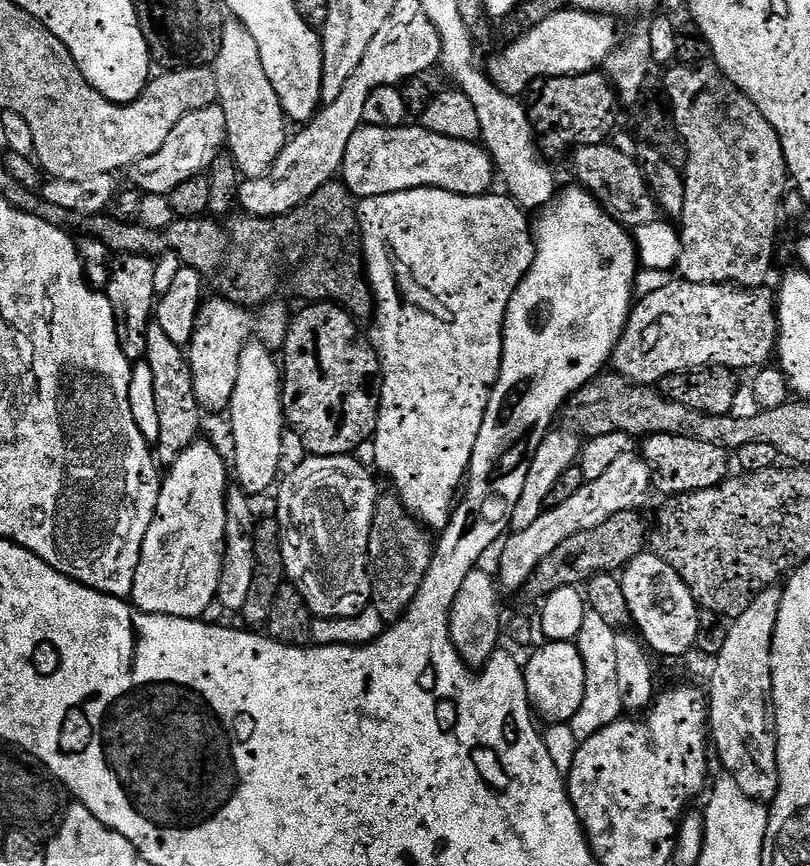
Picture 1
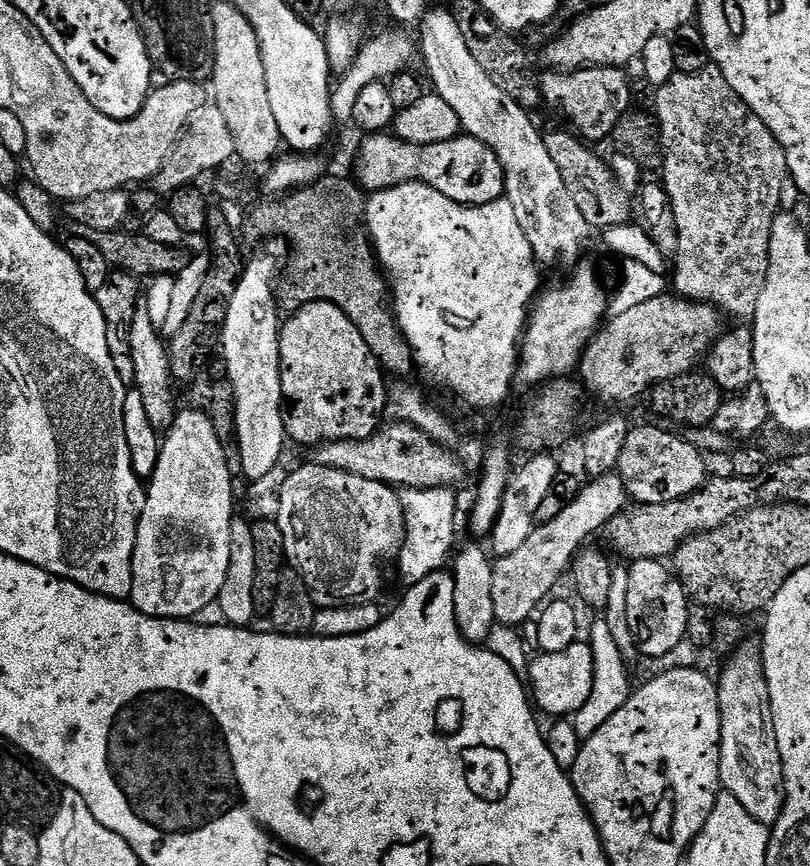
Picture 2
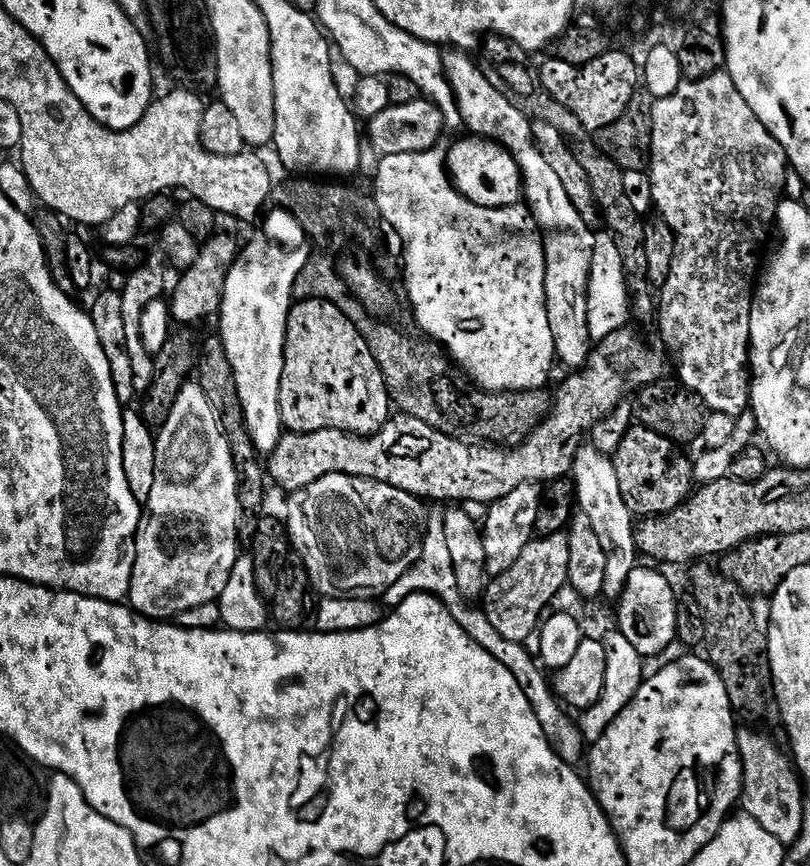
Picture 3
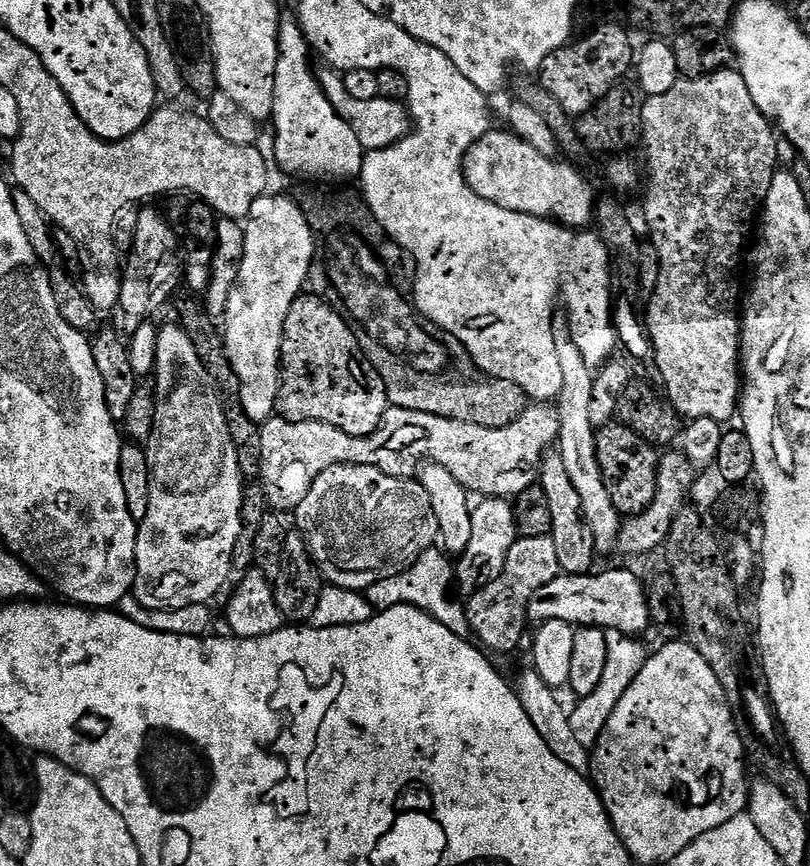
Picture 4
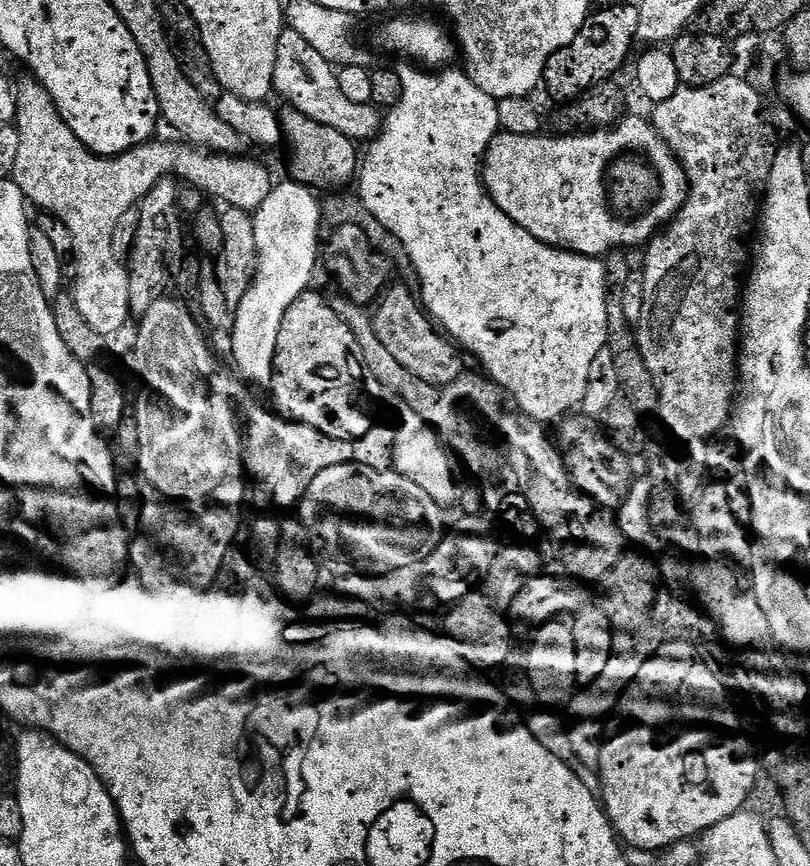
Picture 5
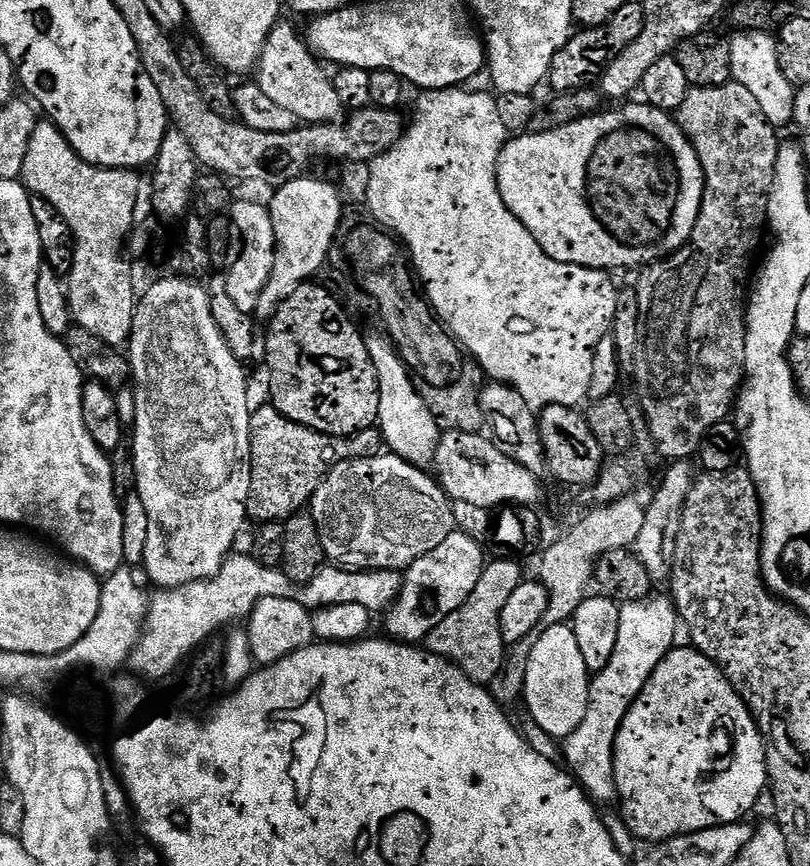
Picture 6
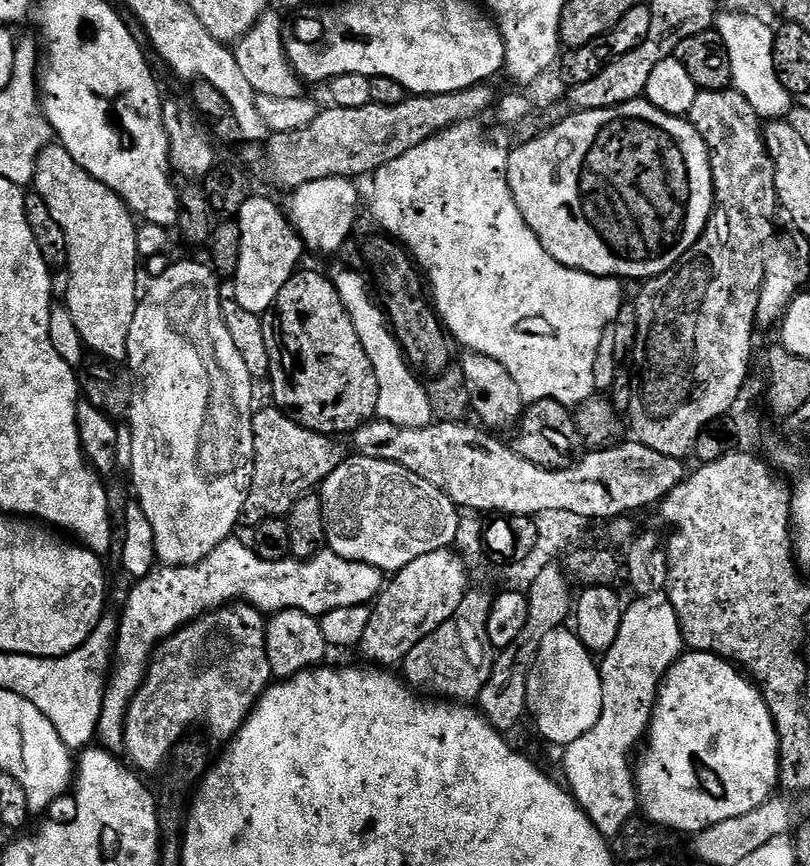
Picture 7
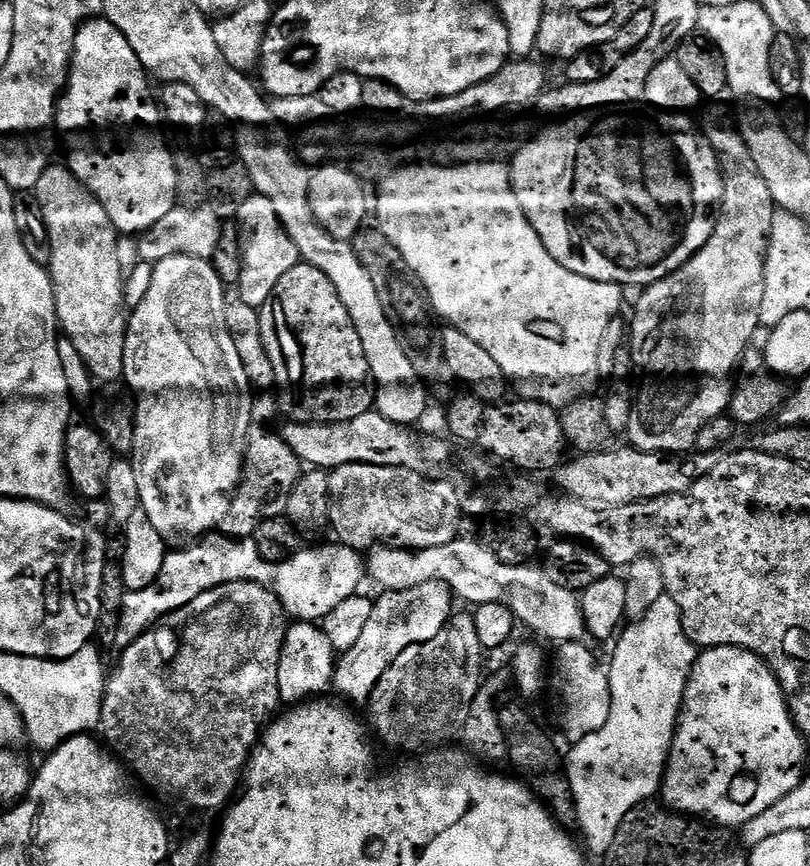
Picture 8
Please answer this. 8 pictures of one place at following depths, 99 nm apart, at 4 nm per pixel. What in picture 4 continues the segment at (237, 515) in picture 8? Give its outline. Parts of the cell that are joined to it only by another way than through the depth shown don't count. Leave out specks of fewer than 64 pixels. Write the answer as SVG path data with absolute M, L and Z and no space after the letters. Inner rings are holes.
M536 402L524 409L521 416L514 422L510 422L510 426L502 426L501 428L487 428L486 426L474 426L474 422L454 422L450 418L438 418L434 414L422 414L418 410L402 410L401 408L389 407L386 414L382 418L382 422L378 426L378 430L374 430L374 434L369 436L351 436L342 430L338 430L329 424L322 422L314 422L313 420L303 420L302 422L294 422L293 420L285 420L283 416L273 415L271 420L265 420L260 424L260 449L262 450L262 458L260 459L260 470L258 473L258 483L264 488L264 499L269 509L277 508L280 512L295 513L296 507L300 505L300 500L306 498L306 494L310 490L310 486L318 478L318 474L322 474L326 470L330 470L339 464L361 464L362 466L374 466L378 470L382 470L387 476L398 476L408 478L413 475L425 462L437 464L446 470L450 470L450 474L454 474L454 478L458 478L458 482L470 494L477 492L480 498L515 498L524 493L528 488L533 487L537 483L538 473L540 472L540 464L543 462L546 453L560 439L560 410L559 407L553 406L548 402Z

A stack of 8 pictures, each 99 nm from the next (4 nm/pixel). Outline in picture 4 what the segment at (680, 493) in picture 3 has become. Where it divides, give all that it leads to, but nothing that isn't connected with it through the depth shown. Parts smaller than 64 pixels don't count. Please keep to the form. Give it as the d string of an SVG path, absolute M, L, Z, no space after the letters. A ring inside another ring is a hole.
M613 422L597 431L596 454L606 484L606 494L610 494L610 502L620 511L621 517L635 518L652 505L656 497L660 464L660 456L653 445L634 434L634 430L625 424Z

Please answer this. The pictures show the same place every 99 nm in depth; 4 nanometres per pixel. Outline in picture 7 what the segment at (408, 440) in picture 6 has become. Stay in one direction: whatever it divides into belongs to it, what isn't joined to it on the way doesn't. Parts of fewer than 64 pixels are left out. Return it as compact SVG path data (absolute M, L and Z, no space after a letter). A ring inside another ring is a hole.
M359 271L356 272L338 273L334 276L334 283L354 322L354 330L358 330L358 338L366 350L366 358L370 358L370 366L374 366L374 374L378 378L376 416L403 428L424 428L434 420L431 398L426 394L420 377L413 372L411 364L405 358L404 349L397 342L396 333L392 331L384 309L370 291L369 281Z

